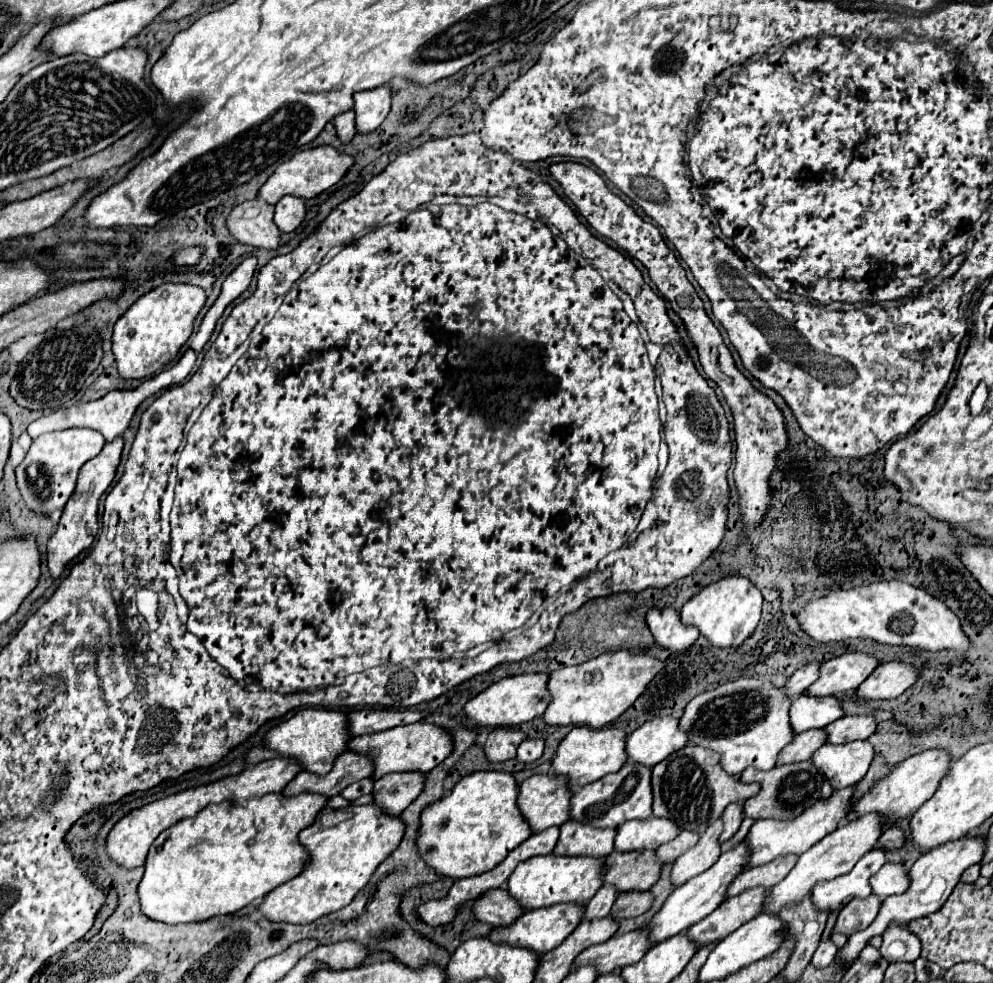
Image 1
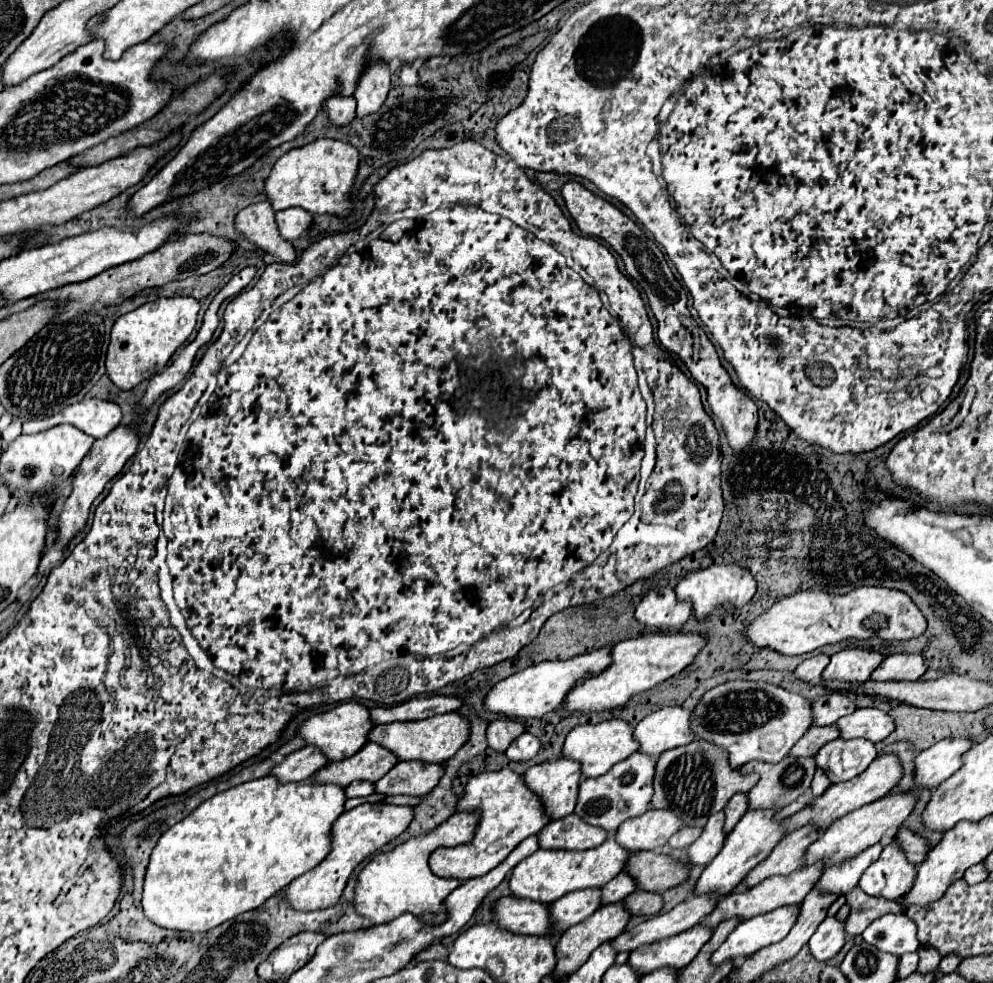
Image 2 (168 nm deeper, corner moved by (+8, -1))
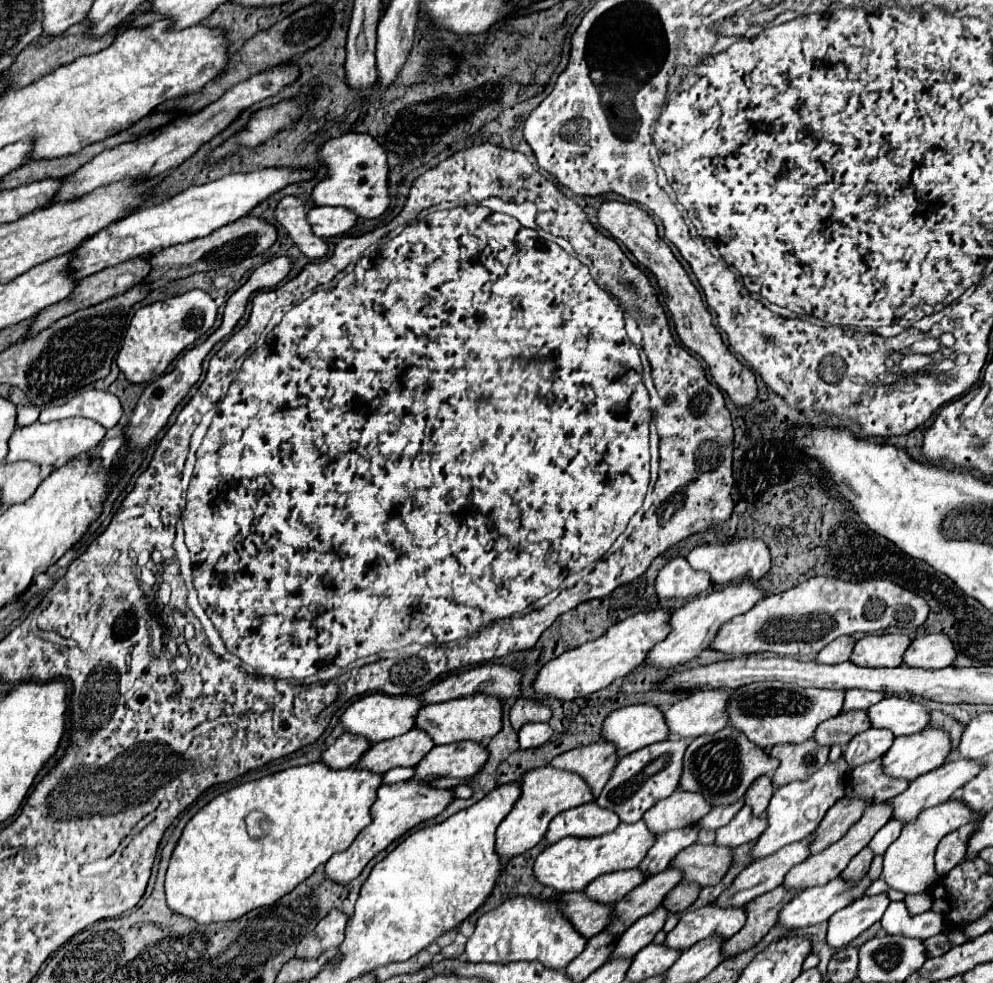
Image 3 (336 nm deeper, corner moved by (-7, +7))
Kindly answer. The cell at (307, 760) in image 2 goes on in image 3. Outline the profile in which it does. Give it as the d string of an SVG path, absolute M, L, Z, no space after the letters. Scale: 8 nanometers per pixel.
M343 733L325 753L323 753L323 763L331 769L347 769L351 765L357 765L363 753L373 743L367 741L367 737L359 737L353 733Z

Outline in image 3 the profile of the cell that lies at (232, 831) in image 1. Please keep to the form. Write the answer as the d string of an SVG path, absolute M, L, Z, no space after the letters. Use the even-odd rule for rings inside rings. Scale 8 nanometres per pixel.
M311 763L277 771L217 795L185 825L171 855L165 879L167 905L197 923L233 921L257 907L273 905L311 877L319 865L325 865L333 853L347 849L357 833L371 823L371 805L375 803L381 783L381 773L367 769L333 771L323 763ZM249 819L255 819L255 835L249 827Z

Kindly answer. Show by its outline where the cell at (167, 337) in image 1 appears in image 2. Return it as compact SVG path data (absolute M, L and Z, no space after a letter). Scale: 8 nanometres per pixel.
M158 297L152 303L116 319L106 353L106 373L120 389L132 389L140 381L160 373L172 353L190 337L196 327L200 303L194 297Z

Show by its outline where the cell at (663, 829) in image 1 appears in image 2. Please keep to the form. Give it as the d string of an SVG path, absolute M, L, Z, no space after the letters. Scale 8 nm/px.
M648 809L636 819L628 819L616 831L616 843L626 851L658 849L682 827L680 819L666 809Z

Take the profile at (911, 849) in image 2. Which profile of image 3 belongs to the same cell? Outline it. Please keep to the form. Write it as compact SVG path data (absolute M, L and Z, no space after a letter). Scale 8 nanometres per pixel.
M949 833L941 839L939 847L937 847L937 855L935 855L935 865L939 865L941 871L939 877L943 877L943 873L949 873L955 865L963 863L967 855L967 841L961 841L957 833Z

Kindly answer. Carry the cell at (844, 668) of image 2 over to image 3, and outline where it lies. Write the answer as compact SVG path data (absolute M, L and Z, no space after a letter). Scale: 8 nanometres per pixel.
M865 635L855 643L851 663L861 667L899 667L909 645L911 637L907 635Z

